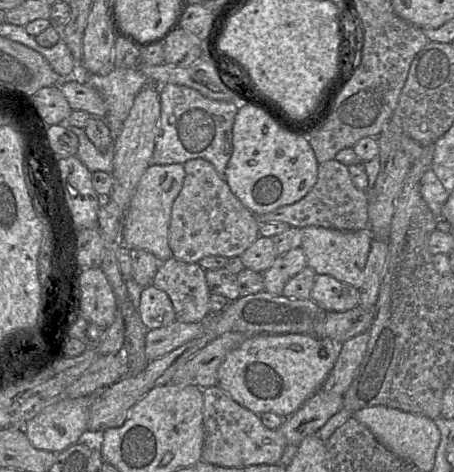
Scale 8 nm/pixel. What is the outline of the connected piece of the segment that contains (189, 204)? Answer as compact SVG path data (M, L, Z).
M190 159L183 167L185 178L173 202L169 224L168 241L172 257L187 263L198 263L206 256L241 256L260 236L257 216L233 194L209 161Z

